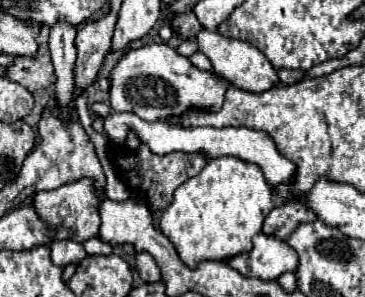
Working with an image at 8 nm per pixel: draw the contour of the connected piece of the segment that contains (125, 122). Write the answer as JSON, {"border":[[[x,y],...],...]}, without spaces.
{"border":[[[101,102],[93,104],[93,114],[105,118],[105,132],[113,144],[125,144],[127,132],[133,130],[139,134],[141,142],[145,142],[151,148],[153,154],[165,156],[169,152],[205,152],[207,158],[235,156],[245,162],[257,164],[263,170],[265,180],[271,186],[277,186],[281,182],[291,182],[291,178],[295,174],[295,164],[291,160],[287,160],[285,156],[281,156],[277,152],[273,140],[267,134],[261,134],[259,130],[251,130],[251,128],[243,128],[243,126],[241,128],[209,128],[209,126],[181,128],[181,126],[169,126],[163,120],[145,122],[145,120],[137,118],[135,114],[117,114],[115,110],[111,110],[111,106],[101,104]]]}

